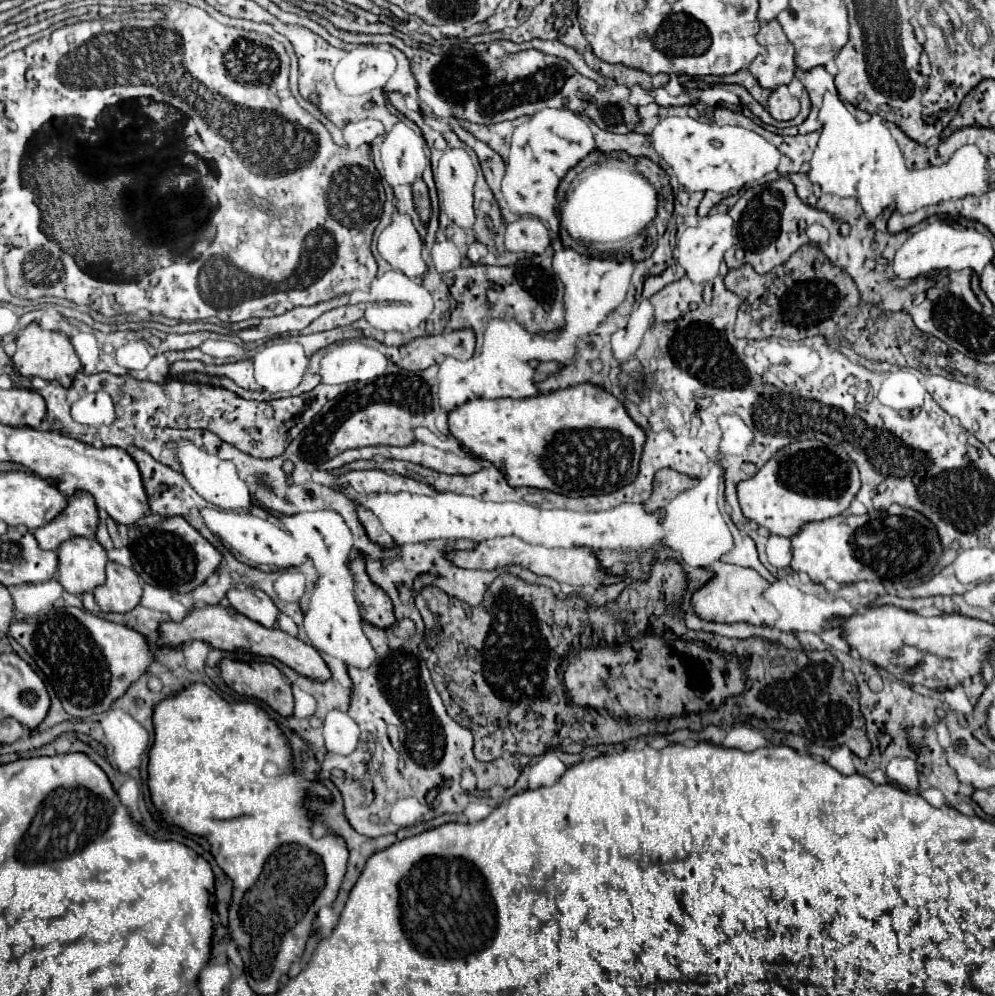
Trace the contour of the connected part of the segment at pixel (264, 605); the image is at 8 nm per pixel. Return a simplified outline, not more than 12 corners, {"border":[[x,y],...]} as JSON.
{"border":[[233,587],[225,599],[241,615],[273,627],[279,609],[261,589]]}

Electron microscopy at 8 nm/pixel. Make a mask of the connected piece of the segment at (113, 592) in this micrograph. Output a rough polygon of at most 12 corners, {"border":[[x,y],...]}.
{"border":[[107,563],[93,595],[101,611],[139,605],[141,583],[131,567]]}

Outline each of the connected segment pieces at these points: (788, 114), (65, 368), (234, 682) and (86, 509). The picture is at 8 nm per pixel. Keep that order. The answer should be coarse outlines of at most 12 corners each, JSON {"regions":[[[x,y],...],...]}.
{"regions":[[[785,85],[771,93],[767,111],[777,121],[795,119],[799,99]],[[27,325],[13,365],[71,387],[81,361],[67,335]],[[223,659],[221,679],[235,693],[293,715],[293,693],[271,663]],[[89,493],[67,507],[33,537],[55,551],[71,537],[95,537],[99,515]]]}

